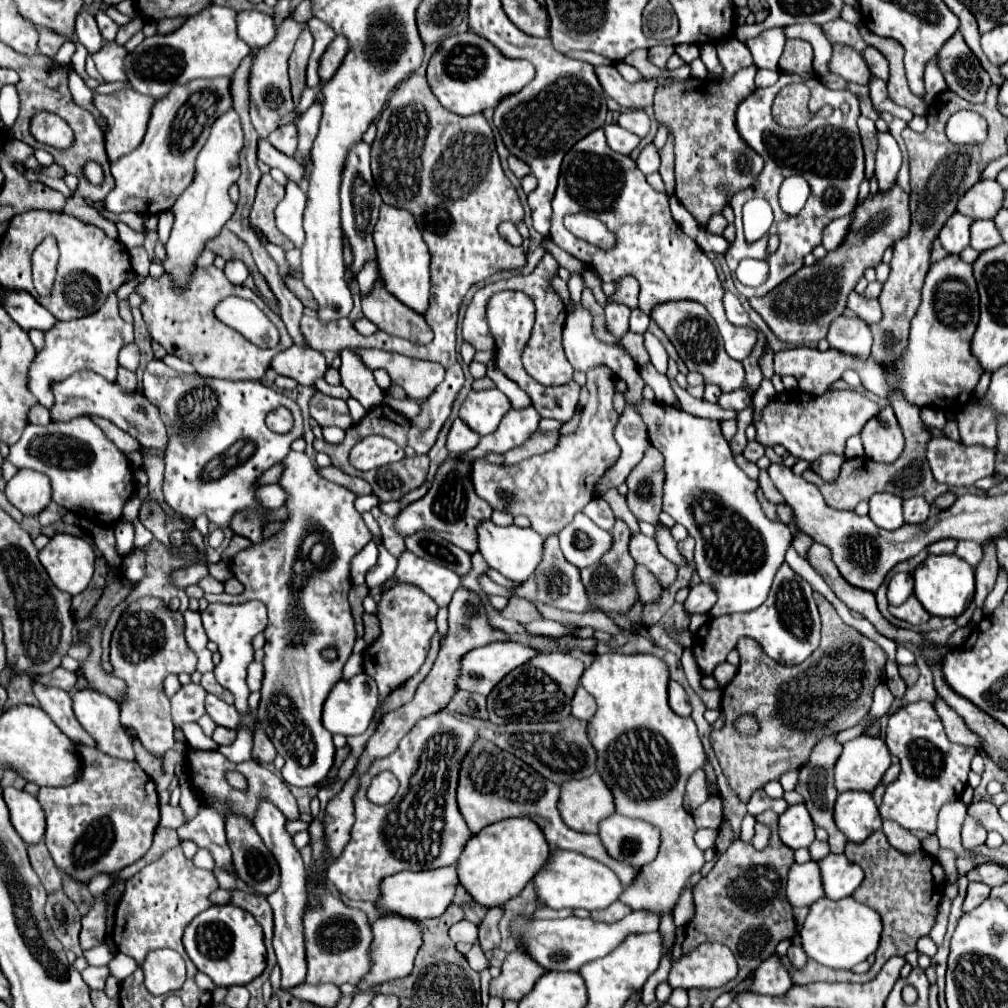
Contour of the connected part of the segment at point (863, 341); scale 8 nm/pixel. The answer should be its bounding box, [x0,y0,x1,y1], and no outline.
[826,316,872,356]

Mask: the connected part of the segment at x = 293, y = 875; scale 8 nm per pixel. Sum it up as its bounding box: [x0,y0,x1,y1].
[254,800,308,990]

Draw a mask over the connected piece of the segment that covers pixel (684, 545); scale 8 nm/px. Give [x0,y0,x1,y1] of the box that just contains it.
[678,536,694,564]

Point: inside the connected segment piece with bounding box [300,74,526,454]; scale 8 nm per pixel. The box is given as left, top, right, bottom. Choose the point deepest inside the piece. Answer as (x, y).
(425, 159)

